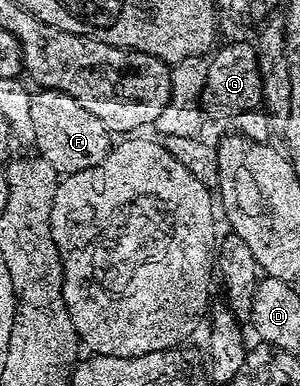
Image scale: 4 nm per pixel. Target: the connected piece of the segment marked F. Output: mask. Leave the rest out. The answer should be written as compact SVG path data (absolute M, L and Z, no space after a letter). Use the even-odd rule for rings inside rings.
M47 89L34 92L29 98L33 120L32 144L37 144L40 160L51 163L58 175L87 171L108 159L111 152L111 134L99 123L96 115L79 107L75 99L66 93Z

